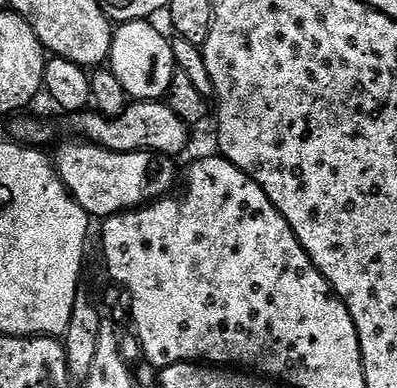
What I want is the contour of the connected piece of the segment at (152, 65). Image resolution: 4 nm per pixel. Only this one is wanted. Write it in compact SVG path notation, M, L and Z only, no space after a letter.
M148 19L122 23L114 31L107 60L109 69L118 77L130 99L136 101L162 99L177 71L170 39L153 28Z

